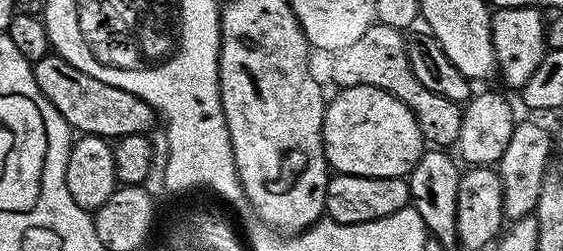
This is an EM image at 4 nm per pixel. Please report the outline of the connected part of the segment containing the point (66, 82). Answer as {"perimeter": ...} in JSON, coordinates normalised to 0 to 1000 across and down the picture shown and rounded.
{"perimeter":[[[87,207],[75,239],[62,247],[57,283],[75,382],[96,414],[99,442],[137,538],[165,534],[204,558],[268,522],[274,442],[259,398],[238,382],[238,367],[224,367],[224,351],[202,351],[202,335],[187,335],[181,319],[167,319],[167,303],[153,303],[153,287],[131,271],[131,255],[124,255],[108,215]]]}

